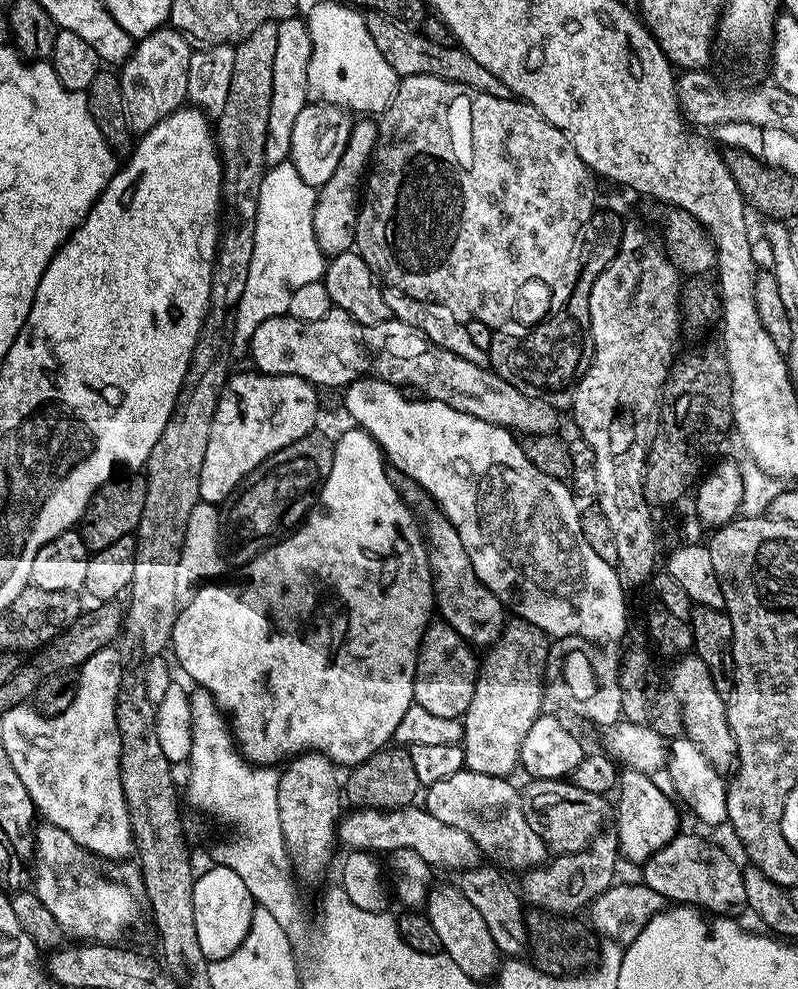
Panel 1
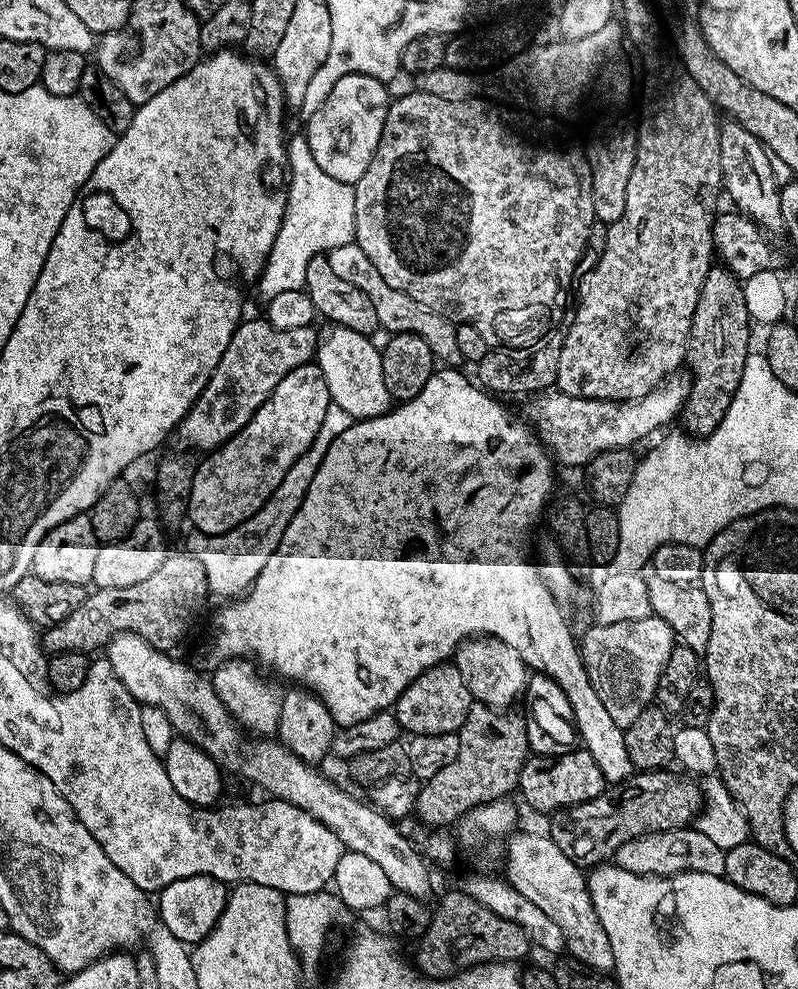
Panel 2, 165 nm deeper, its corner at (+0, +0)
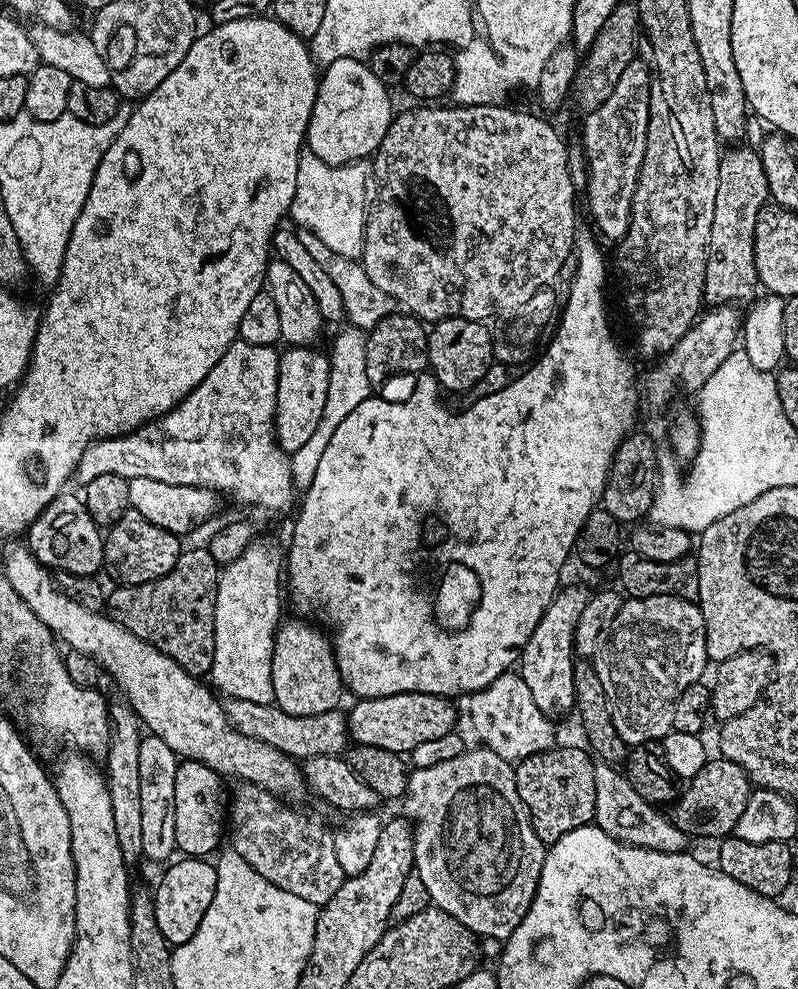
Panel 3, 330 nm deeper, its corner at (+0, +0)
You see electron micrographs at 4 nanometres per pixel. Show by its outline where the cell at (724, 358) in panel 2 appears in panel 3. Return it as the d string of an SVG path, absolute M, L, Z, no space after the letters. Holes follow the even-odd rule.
M744 146L729 147L718 166L718 195L714 198L714 222L710 222L704 275L703 303L708 306L747 305L760 288L758 266L754 266L754 226L758 226L758 214L770 197L759 151L755 147L740 147Z

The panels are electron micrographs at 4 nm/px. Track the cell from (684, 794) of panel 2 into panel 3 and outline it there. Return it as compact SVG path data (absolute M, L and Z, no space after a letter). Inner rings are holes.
M723 758L709 759L697 776L687 781L688 788L679 793L678 799L671 805L670 819L685 834L696 836L716 836L723 838L735 833L746 802L752 797L754 785L749 780L746 770L734 762Z

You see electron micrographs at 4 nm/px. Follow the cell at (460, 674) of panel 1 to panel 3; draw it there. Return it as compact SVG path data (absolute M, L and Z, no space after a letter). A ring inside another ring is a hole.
M403 692L393 696L383 696L366 700L363 698L355 701L356 705L350 709L350 736L356 744L365 744L371 748L381 748L401 754L411 754L414 746L422 746L422 742L430 742L434 738L442 738L450 734L457 727L456 708L447 696L422 694L421 692Z

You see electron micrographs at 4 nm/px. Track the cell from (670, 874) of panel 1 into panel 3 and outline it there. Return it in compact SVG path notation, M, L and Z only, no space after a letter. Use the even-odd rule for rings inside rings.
M603 762L596 764L596 827L610 838L635 848L658 850L659 852L683 852L689 847L689 837L677 824L673 824L659 807L647 804L638 790L630 786L627 775L613 765Z

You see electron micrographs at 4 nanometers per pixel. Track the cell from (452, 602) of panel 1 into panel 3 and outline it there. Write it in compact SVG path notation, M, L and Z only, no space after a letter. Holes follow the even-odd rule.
M507 671L482 691L473 693L468 702L472 710L472 728L481 745L503 760L519 762L539 752L546 752L557 743L553 721L538 710L530 688L519 673Z

